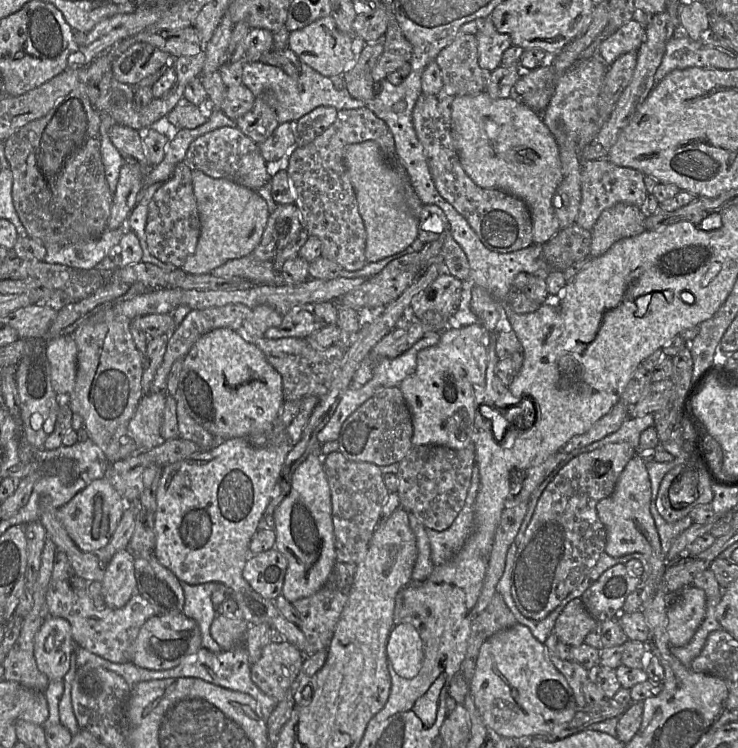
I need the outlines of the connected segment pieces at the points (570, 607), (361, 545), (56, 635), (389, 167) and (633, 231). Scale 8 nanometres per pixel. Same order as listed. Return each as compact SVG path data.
M581 598L569 601L557 617L552 633L559 642L576 647L599 622L588 612Z
M338 450L324 457L324 472L330 489L336 561L361 562L367 552L373 531L380 521L388 497L379 466L346 459Z
M46 617L34 638L34 658L50 681L62 681L75 648L68 620Z
M372 140L347 145L344 163L366 231L366 261L377 262L405 250L418 238L423 207L406 170L400 164L388 163L379 145Z
M627 203L604 210L591 231L590 256L601 256L617 241L644 232L646 217L640 207Z

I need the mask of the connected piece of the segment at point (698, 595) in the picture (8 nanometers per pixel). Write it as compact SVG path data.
M693 585L673 595L674 600L667 610L669 644L684 647L692 640L705 618L707 599L704 591Z

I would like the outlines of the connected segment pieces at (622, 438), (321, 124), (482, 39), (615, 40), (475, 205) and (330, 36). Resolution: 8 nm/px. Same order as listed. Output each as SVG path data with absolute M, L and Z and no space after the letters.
M647 414L643 417L628 416L616 432L602 438L601 440L593 442L590 445L573 450L566 454L566 458L557 465L556 469L560 470L568 460L580 453L589 452L610 443L626 442L635 449L639 446L641 433L649 427L654 427L653 414Z
M320 106L301 117L295 123L295 146L311 143L331 126L337 117L337 110L331 106Z
M491 18L475 20L477 22L476 38L478 42L478 62L482 69L490 72L501 65L504 51L512 44L507 34L499 33Z
M633 18L601 42L599 58L610 66L625 53L638 52L644 40L645 26Z
M444 88L435 95L422 93L412 113L414 129L423 146L434 185L439 194L467 220L489 250L508 253L527 248L533 244L533 227L530 211L525 202L502 190L479 187L466 174L459 161L451 131L451 106L455 97L448 94Z
M326 16L316 20L310 25L292 31L289 34L288 47L299 60L325 77L342 76L345 71L356 61L357 48L364 43L357 37L346 35L338 30L332 16Z

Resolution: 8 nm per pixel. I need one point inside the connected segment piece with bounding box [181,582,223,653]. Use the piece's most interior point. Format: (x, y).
(198, 606)

